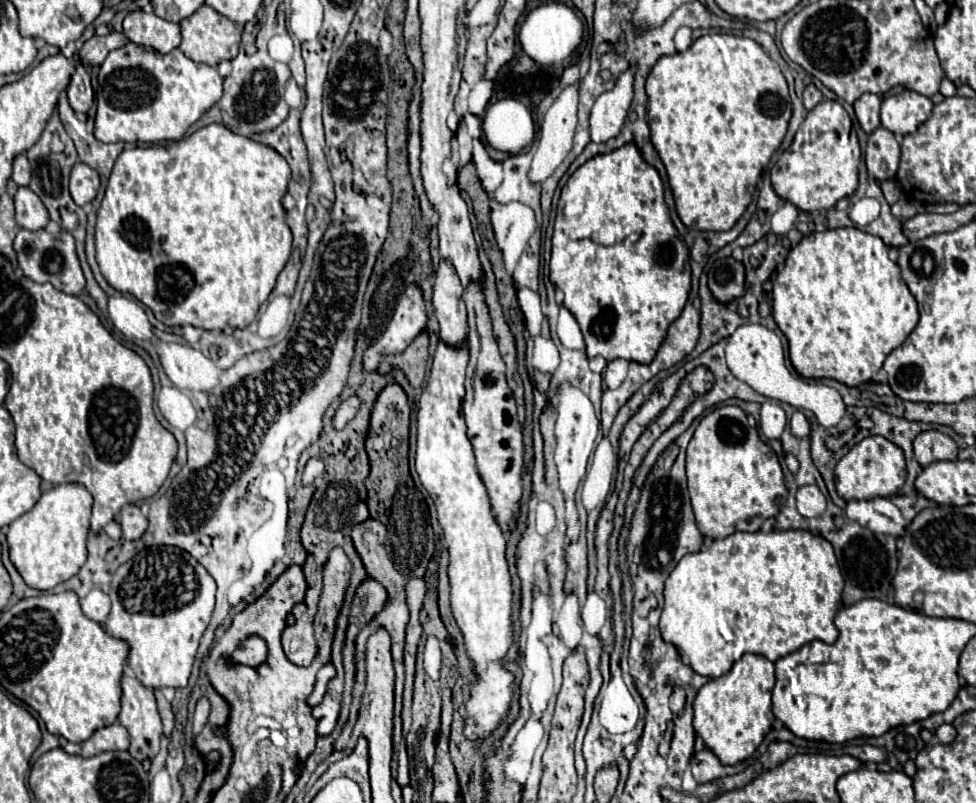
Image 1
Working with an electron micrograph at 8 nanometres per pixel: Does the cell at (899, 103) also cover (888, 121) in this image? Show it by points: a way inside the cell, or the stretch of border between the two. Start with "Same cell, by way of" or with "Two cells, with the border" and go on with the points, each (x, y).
Same cell, by way of (891, 124)

